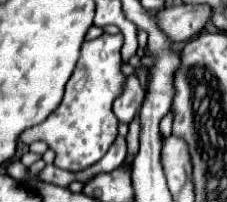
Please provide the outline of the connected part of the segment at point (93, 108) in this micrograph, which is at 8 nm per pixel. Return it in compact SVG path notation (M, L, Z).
M102 34L96 40L84 42L80 50L80 60L74 68L66 84L64 98L56 112L52 112L42 124L28 128L20 140L24 144L32 144L36 140L44 140L54 152L54 166L70 172L80 172L96 164L112 146L118 136L118 120L112 112L112 102L120 94L124 74L120 72L120 48L122 34Z

